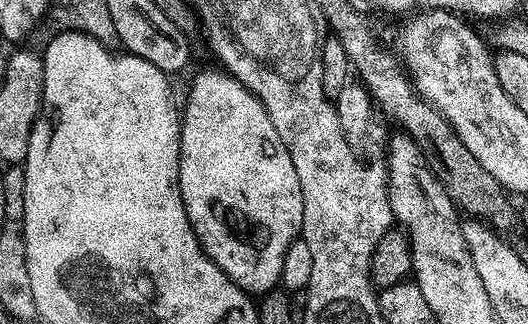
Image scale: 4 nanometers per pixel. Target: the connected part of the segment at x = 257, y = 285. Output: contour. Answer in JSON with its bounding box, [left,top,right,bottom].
[178,70,304,297]

